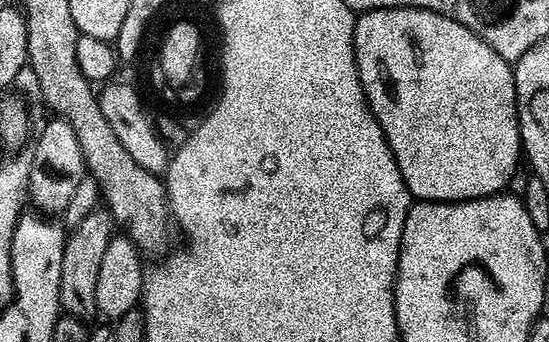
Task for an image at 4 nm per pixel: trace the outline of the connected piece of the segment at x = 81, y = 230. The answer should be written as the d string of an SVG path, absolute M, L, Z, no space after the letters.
M107 208L92 210L76 228L65 237L62 254L62 284L60 285L60 309L65 314L92 320L98 311L98 268L102 268L102 260L106 253L106 244L117 233L116 221Z

